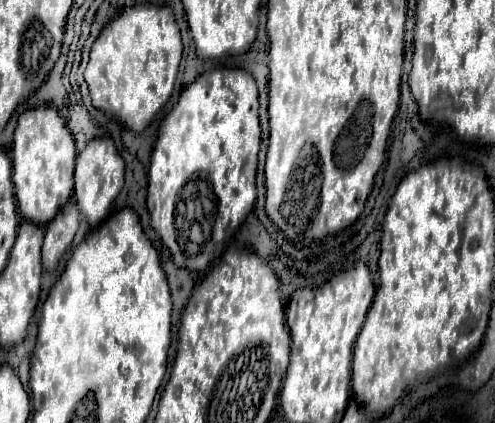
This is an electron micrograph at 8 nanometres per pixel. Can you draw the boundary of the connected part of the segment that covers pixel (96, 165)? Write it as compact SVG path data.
M93 138L91 142L87 142L87 146L83 148L83 152L77 156L77 168L75 168L75 200L79 206L79 212L85 216L85 220L89 222L89 226L99 226L109 210L111 204L115 200L115 196L119 194L121 186L123 186L123 172L125 172L125 162L119 156L113 138Z

